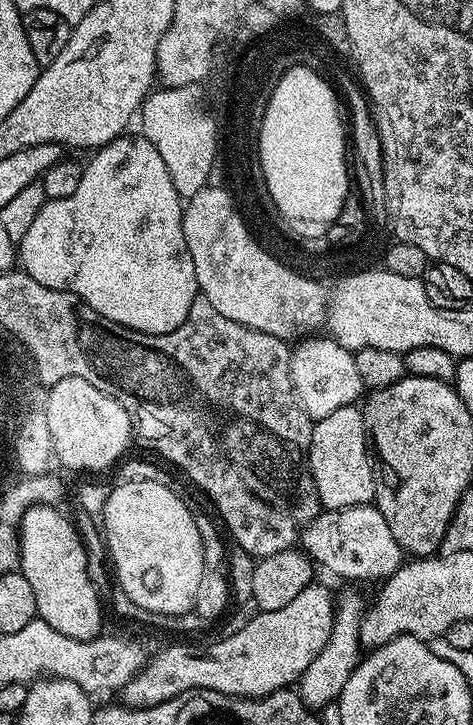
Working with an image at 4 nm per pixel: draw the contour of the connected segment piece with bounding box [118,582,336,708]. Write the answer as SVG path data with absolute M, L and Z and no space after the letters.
M313 582L297 594L282 610L270 610L269 612L257 611L233 636L212 644L209 648L195 648L192 644L172 644L164 648L156 657L151 657L144 667L132 675L119 689L123 703L130 708L149 708L158 706L170 698L189 692L191 688L205 688L206 690L218 690L227 696L241 696L242 698L255 698L256 696L269 696L275 692L291 689L299 681L300 676L318 658L322 646L329 638L332 623L336 617L334 592L324 584Z

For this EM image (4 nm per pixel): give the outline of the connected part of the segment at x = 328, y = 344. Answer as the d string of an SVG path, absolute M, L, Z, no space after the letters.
M316 338L301 339L291 349L290 374L292 391L295 392L300 407L315 422L326 418L326 414L334 414L334 410L342 410L342 406L356 404L361 399L365 386L362 378L358 378L353 353L338 346L338 342L334 339L312 339Z

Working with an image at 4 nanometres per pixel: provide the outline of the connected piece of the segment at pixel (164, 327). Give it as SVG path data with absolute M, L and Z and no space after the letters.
M142 134L132 135L122 135L91 153L92 161L84 164L82 182L78 182L78 190L74 190L70 198L58 198L45 202L42 210L38 210L38 218L34 218L34 223L30 226L30 231L26 233L26 238L18 241L18 260L23 271L28 272L30 278L34 278L34 282L42 282L42 286L50 286L54 290L74 294L79 300L86 302L86 306L102 314L102 318L110 318L110 322L118 322L136 332L157 336L173 332L178 326L182 326L186 314L190 314L190 306L198 298L198 289L194 262L186 246L186 234L182 234L182 222L184 221L182 197L178 194L178 190L174 190L174 182L170 182L170 170L166 170L166 162L162 162L158 150L154 150L154 146L150 146L150 142Z

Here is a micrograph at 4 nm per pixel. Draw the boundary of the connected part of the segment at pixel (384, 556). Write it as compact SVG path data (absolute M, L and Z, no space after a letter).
M374 504L323 509L301 532L300 546L319 567L322 565L334 575L350 580L376 580L375 582L385 580L391 577L404 562L403 548L398 546L390 526L386 523L386 518L382 517Z

